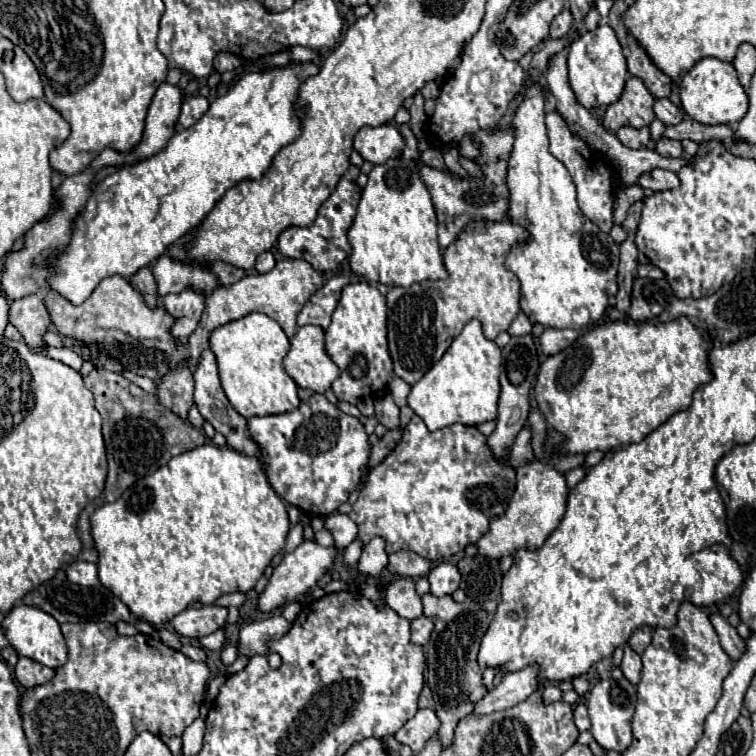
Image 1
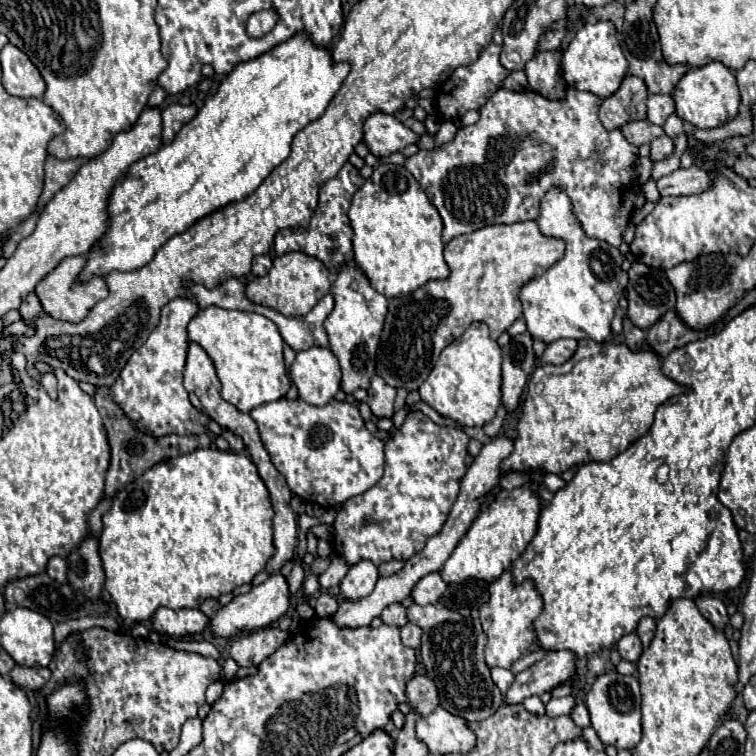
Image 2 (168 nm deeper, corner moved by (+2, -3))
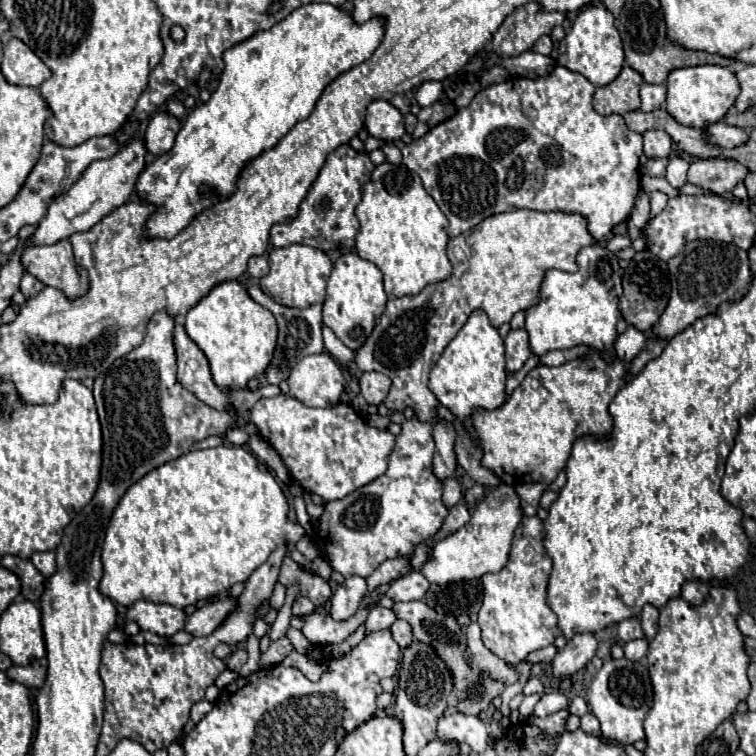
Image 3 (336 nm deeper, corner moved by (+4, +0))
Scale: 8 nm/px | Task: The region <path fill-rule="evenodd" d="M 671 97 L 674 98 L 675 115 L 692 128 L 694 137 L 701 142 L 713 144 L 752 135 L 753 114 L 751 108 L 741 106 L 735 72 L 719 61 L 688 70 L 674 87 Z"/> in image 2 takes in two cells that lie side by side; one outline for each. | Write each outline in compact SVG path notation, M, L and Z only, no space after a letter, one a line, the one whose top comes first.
M719 61L688 70L674 87L671 97L674 98L675 115L690 128L719 127L734 119L742 107L735 72Z
M741 107L734 119L719 127L713 127L713 129L692 128L692 130L696 139L710 144L719 143L732 137L749 136L753 132L753 114L751 108Z

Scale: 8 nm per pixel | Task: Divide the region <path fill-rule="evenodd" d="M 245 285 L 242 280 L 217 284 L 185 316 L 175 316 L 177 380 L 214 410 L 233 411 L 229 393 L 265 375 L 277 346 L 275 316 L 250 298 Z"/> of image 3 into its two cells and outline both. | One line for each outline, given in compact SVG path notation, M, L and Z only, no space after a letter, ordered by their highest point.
M230 280L217 284L208 296L202 298L184 316L187 336L190 336L190 339L196 342L198 348L208 358L212 379L216 386L225 389L229 393L239 388L247 389L254 379L265 375L277 346L278 327L275 316L250 298L245 285L246 282L242 280Z
M183 315L175 316L174 345L177 356L177 380L198 400L219 411L233 411L229 392L216 386L208 358L187 336Z

